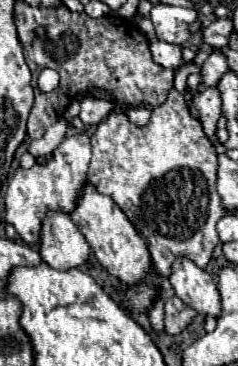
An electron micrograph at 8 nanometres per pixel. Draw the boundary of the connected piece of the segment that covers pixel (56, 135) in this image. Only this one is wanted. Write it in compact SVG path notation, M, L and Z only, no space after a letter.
M63 119L57 121L57 123L55 123L55 125L53 125L41 139L31 141L31 145L29 145L29 153L31 153L33 157L43 157L43 155L53 153L53 151L59 147L59 143L63 141L67 129L69 129L69 125L67 125Z

